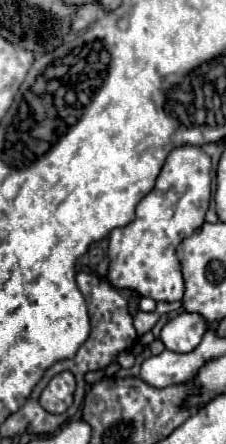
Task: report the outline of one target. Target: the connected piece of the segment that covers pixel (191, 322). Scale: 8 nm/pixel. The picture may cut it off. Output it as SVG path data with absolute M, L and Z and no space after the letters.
M185 311L163 327L161 341L171 351L189 353L201 343L205 331L207 331L207 321L203 321L203 317L199 317L199 313Z

